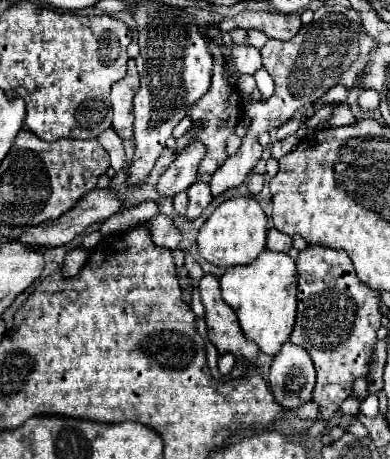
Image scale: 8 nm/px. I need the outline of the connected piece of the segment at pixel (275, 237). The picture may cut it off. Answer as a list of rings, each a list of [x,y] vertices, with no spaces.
[[[276,228],[268,230],[268,242],[266,242],[268,250],[276,250],[276,252],[288,252],[292,248],[292,238],[278,232]]]

